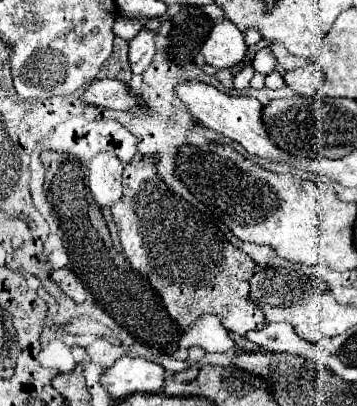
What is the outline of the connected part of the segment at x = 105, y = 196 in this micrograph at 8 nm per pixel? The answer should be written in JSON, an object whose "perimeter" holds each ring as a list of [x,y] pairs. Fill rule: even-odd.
{"perimeter":[[[97,154],[89,164],[89,188],[101,208],[111,208],[123,192],[123,164],[113,154]]]}

